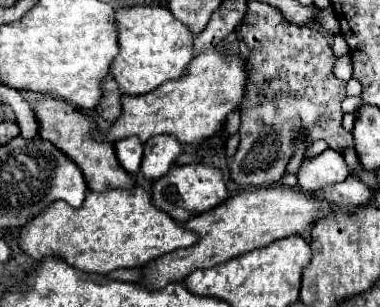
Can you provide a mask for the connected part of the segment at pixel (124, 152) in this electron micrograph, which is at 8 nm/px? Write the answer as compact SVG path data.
M129 136L129 138L123 138L119 142L115 142L115 152L117 152L117 158L119 158L119 164L129 172L129 174L135 174L141 166L141 152L143 152L143 144L137 136Z

